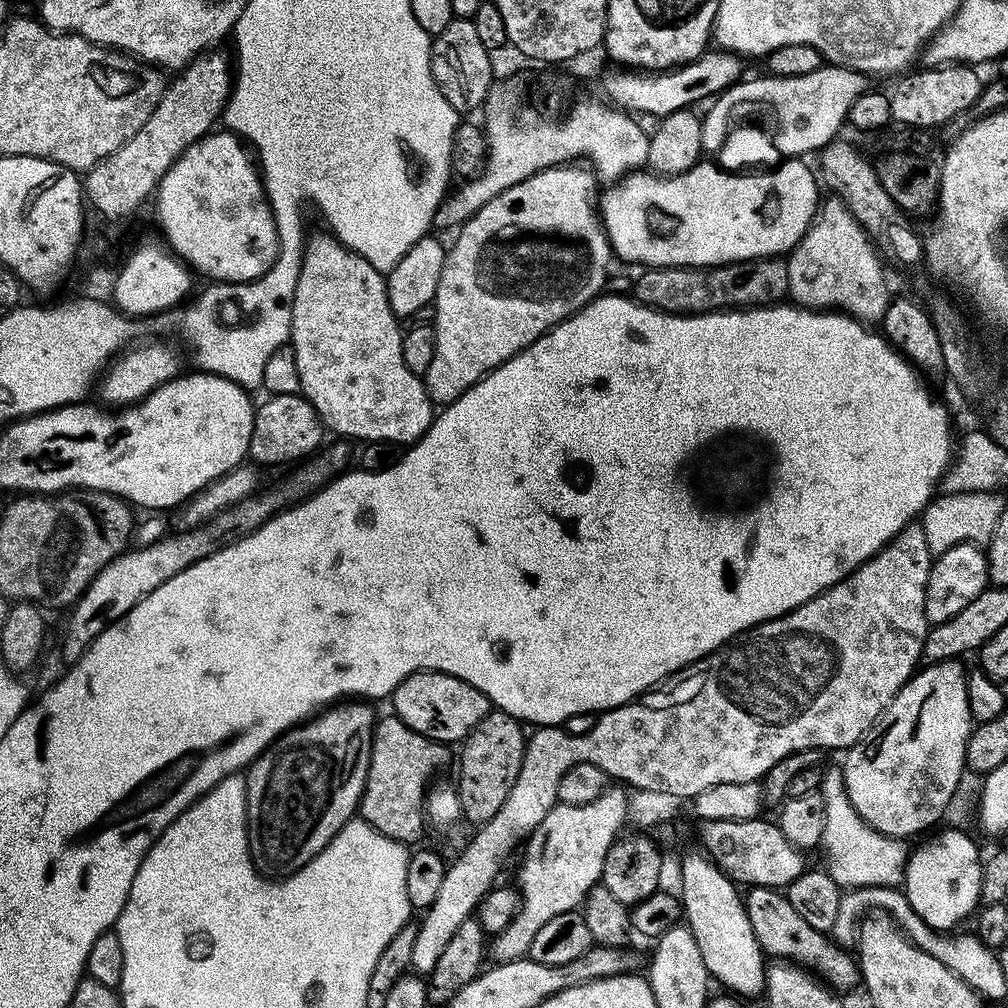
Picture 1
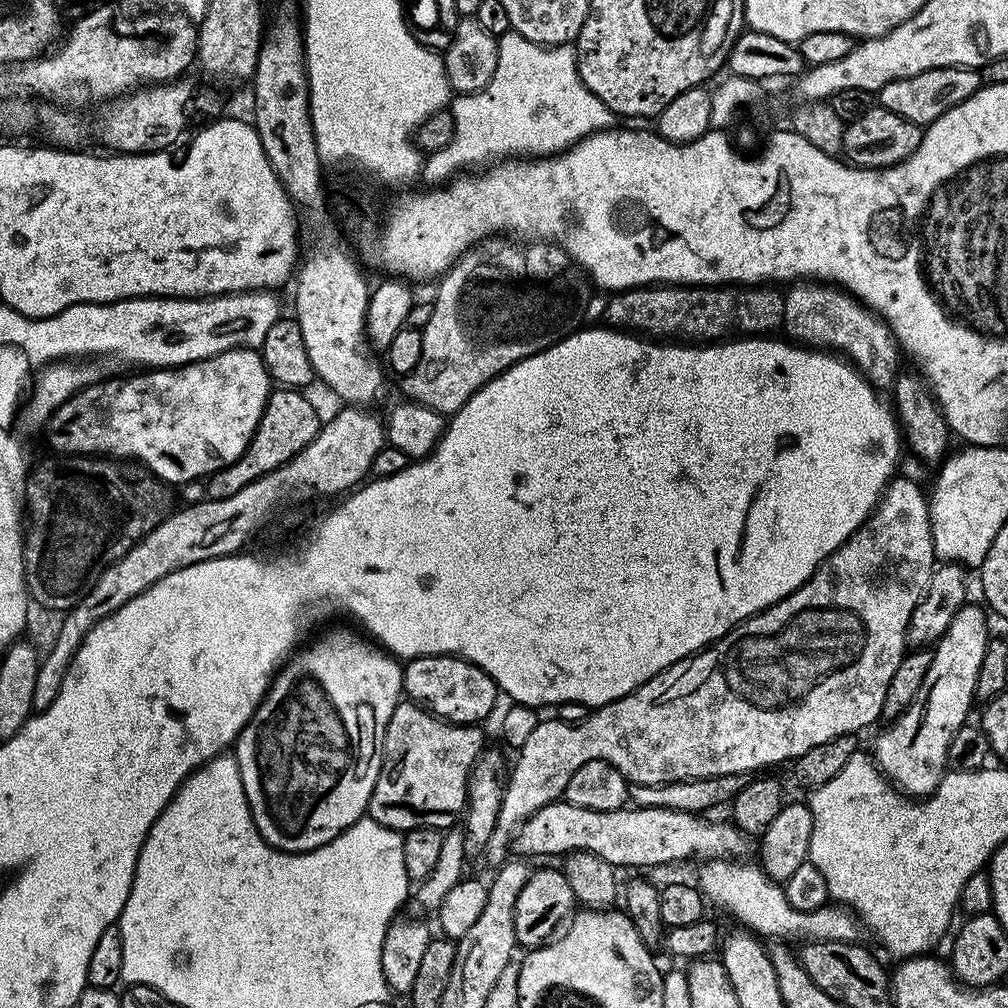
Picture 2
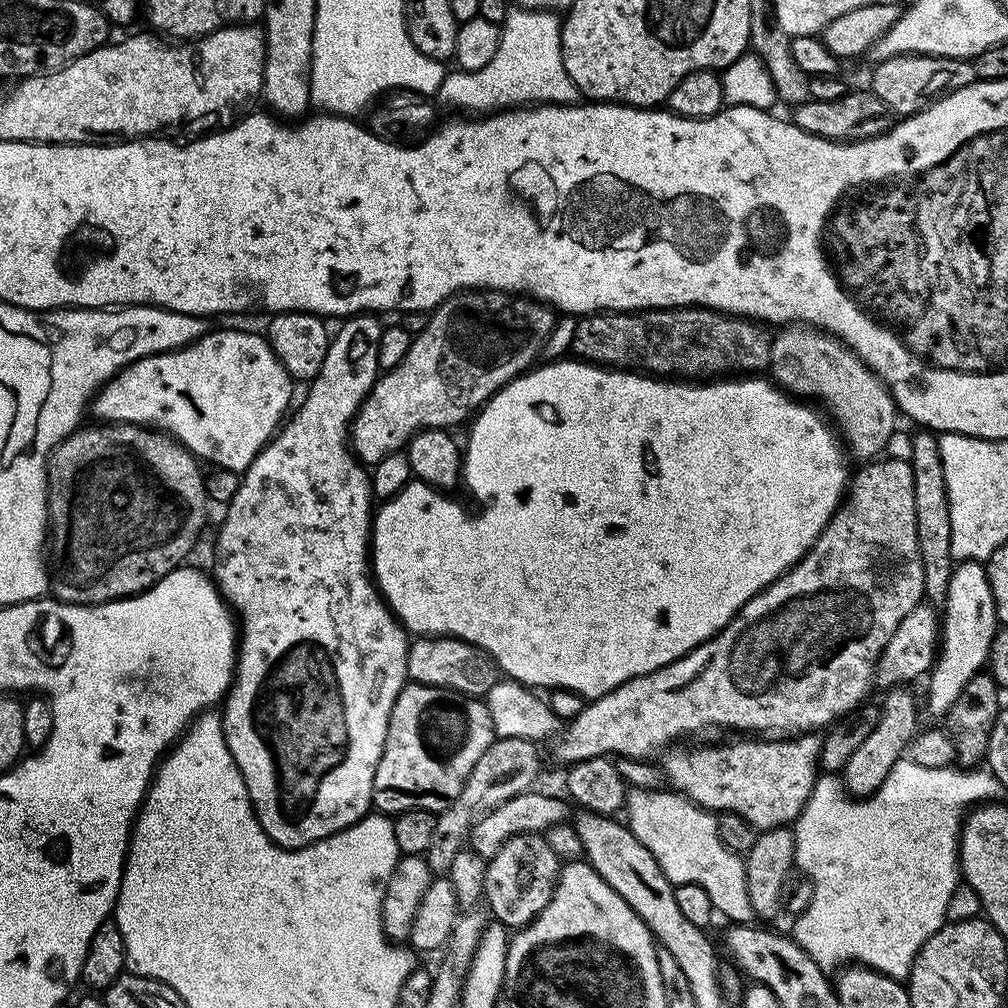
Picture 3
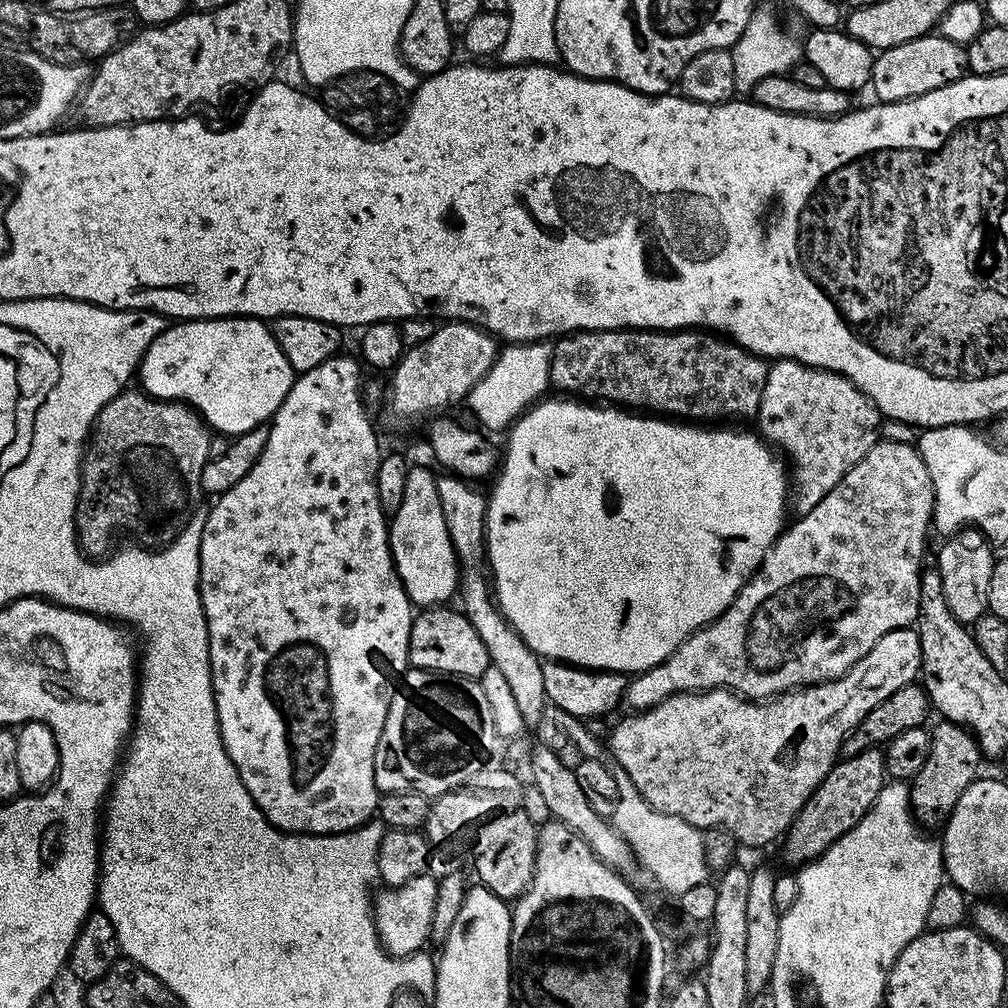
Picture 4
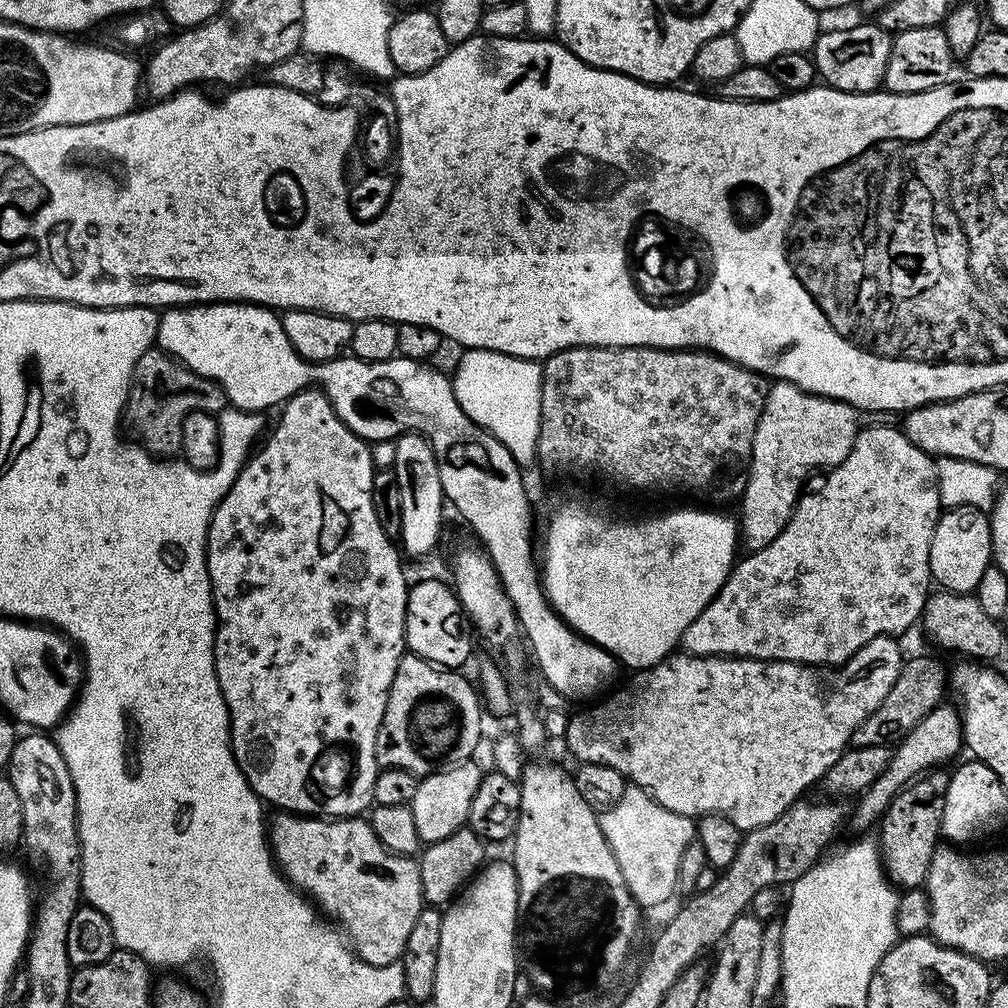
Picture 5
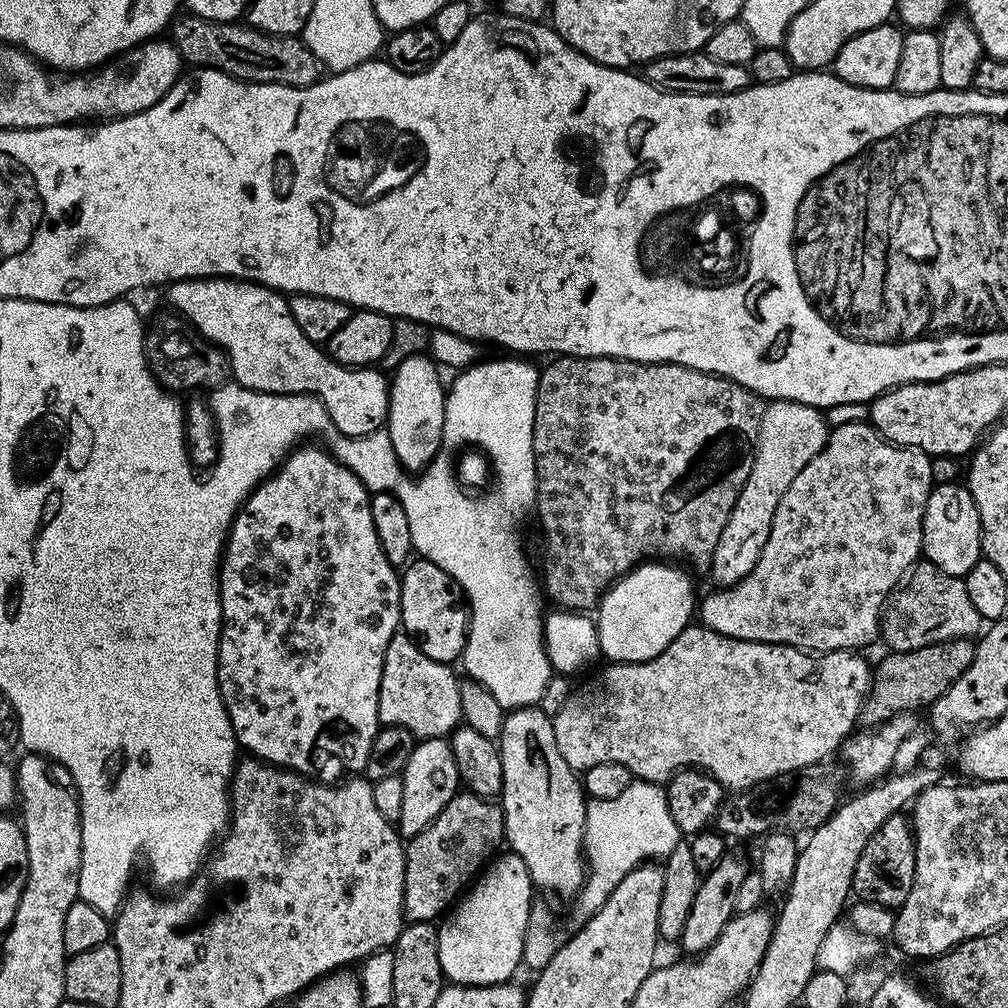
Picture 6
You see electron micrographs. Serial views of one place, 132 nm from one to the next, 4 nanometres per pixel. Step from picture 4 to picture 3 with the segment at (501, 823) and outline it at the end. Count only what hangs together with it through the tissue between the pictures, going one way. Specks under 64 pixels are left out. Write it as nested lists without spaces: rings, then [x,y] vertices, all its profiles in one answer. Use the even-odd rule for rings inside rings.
[[[527,832],[506,841],[498,850],[498,854],[487,857],[486,886],[484,900],[488,904],[487,911],[493,912],[495,923],[504,925],[509,930],[519,930],[535,918],[539,912],[546,910],[546,902],[550,902],[552,892],[556,889],[556,879],[560,877],[562,860],[547,845],[545,837],[540,834]]]

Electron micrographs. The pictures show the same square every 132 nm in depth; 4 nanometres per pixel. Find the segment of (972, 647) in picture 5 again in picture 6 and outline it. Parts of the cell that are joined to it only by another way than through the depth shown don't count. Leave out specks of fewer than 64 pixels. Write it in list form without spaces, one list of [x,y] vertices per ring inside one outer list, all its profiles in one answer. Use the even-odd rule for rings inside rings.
[[[927,562],[917,563],[911,569],[906,583],[891,597],[890,603],[885,607],[880,618],[880,636],[889,644],[887,647],[893,652],[918,650],[922,646],[930,646],[940,640],[967,640],[975,637],[981,628],[980,615],[970,602],[970,594],[966,594],[963,579],[946,574],[942,570],[938,570],[938,566]]]

